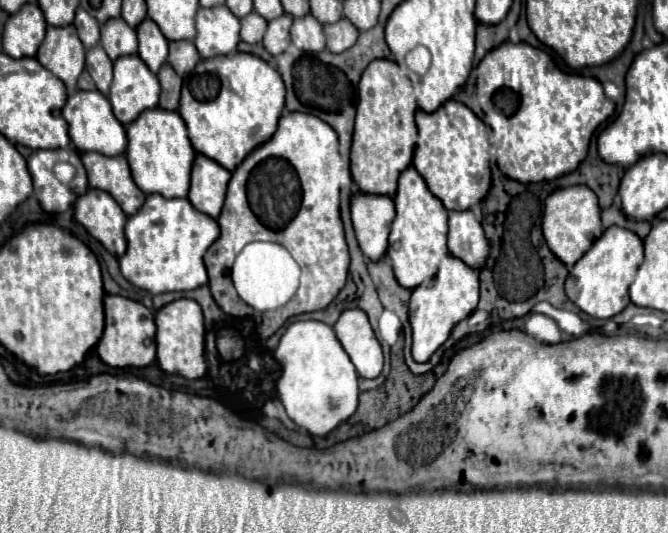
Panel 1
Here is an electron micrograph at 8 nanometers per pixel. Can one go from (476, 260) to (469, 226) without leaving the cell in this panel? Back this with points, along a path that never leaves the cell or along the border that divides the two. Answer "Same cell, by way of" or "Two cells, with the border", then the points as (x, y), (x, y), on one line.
Same cell, by way of (477, 249)

